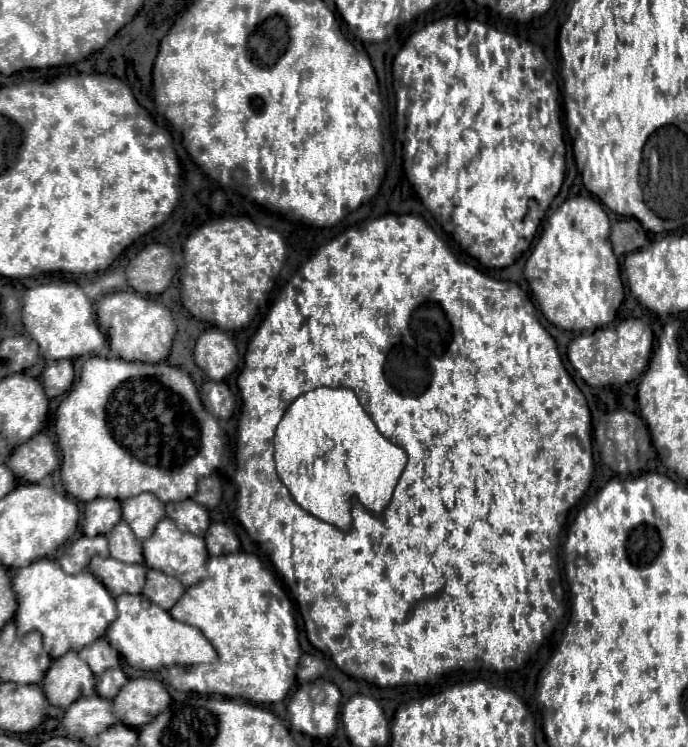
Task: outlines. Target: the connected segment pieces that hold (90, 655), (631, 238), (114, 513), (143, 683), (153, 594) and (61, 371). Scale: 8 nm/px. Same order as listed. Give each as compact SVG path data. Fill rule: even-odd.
M100 637L92 645L84 647L78 655L80 655L82 661L86 661L90 665L90 669L94 671L94 675L100 675L102 671L118 665L118 661L120 661L118 651L114 651L104 637Z
M622 217L612 225L610 241L614 253L619 257L642 248L648 238L638 220Z
M94 499L86 505L82 531L88 537L106 535L122 519L122 507L116 499Z
M130 679L114 697L114 715L128 727L142 727L171 705L170 693L158 679Z
M150 569L146 575L146 585L144 585L144 595L158 603L162 609L170 609L174 607L174 603L182 597L182 593L186 591L186 587L182 583L178 583L178 579L162 573L162 571L154 571Z
M64 359L64 361L52 361L52 363L48 363L40 379L44 383L44 389L46 389L48 397L64 395L72 387L72 381L74 381L72 361Z

